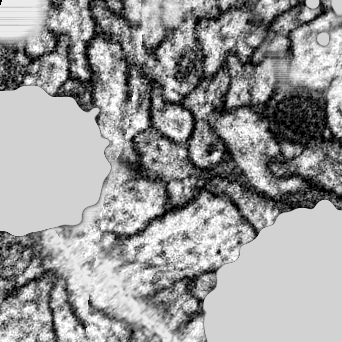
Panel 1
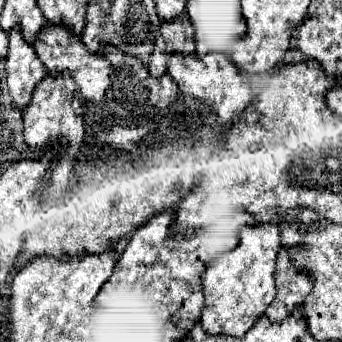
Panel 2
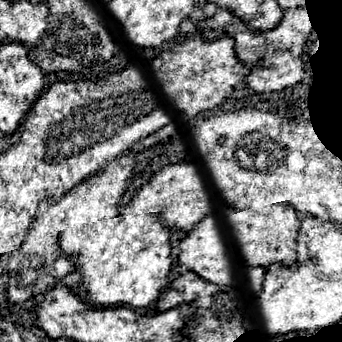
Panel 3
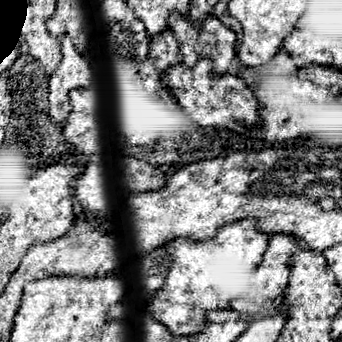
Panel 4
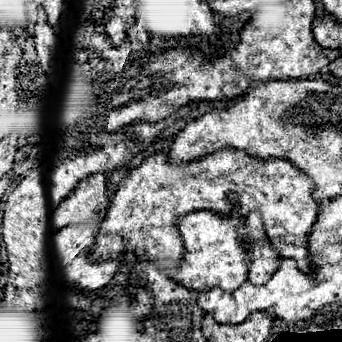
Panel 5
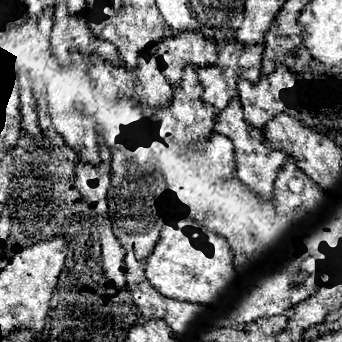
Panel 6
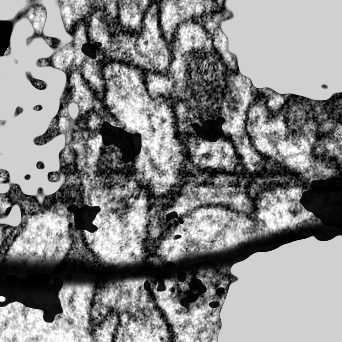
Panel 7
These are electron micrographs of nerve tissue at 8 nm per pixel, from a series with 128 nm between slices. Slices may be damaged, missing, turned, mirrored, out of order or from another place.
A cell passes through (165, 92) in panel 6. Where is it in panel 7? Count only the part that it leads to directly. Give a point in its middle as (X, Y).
(148, 51)

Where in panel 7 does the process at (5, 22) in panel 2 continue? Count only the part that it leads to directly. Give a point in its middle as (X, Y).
(72, 52)

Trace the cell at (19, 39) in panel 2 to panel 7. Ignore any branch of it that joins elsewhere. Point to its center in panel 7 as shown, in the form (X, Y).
(81, 98)

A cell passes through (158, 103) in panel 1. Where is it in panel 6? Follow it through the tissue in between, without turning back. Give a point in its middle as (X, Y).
(217, 160)

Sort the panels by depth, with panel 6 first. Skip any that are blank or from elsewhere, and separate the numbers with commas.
6, 1, 7, 4, 2, 5, 3

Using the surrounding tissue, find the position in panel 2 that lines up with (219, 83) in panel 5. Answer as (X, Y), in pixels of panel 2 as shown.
(232, 141)

